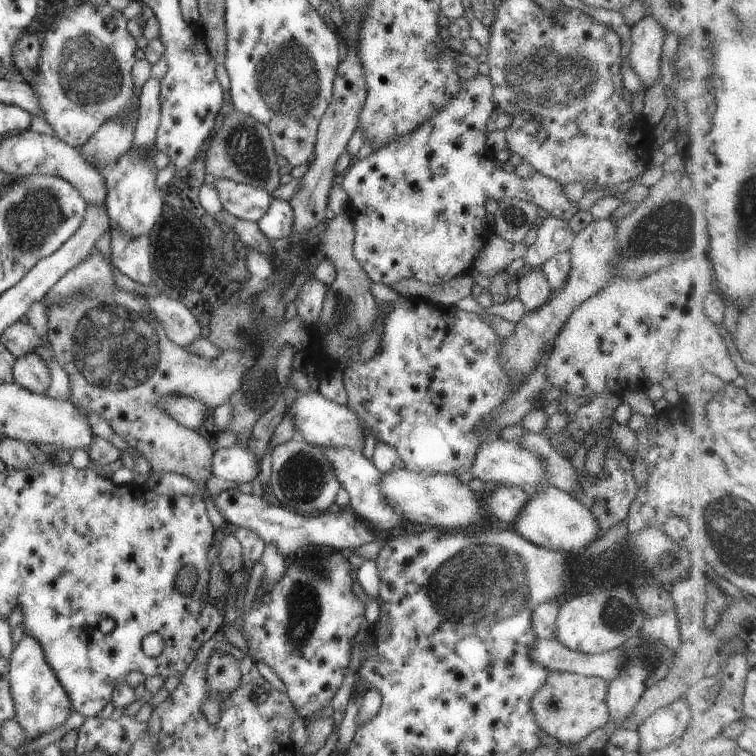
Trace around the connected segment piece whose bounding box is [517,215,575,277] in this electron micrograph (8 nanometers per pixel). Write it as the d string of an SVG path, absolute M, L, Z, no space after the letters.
M548 216L542 220L542 225L537 227L537 241L534 242L524 254L523 269L518 271L517 277L526 270L540 268L552 256L562 252L569 252L575 233L571 230L569 222L558 217Z

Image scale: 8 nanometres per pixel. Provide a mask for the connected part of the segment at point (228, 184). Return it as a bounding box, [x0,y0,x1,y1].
[213,178,274,223]

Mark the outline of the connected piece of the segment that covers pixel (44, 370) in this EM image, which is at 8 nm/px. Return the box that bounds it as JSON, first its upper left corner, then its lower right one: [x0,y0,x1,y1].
[12,352,50,394]

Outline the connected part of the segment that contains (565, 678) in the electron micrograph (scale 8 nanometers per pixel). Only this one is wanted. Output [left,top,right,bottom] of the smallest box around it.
[530,672,610,745]

